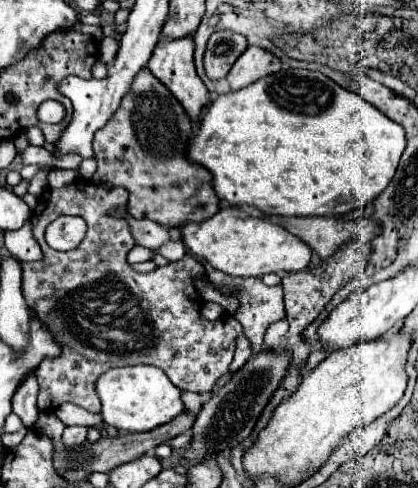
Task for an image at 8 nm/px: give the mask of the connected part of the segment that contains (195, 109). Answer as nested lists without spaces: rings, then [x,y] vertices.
[[[183,37],[183,39],[177,39],[177,41],[167,41],[167,39],[161,41],[159,45],[156,45],[147,67],[159,81],[163,81],[163,85],[167,85],[167,89],[173,93],[173,97],[177,97],[177,101],[181,103],[181,107],[185,109],[189,119],[193,123],[197,123],[201,109],[209,103],[209,97],[207,97],[209,91],[203,85],[203,81],[199,79],[199,75],[195,73],[193,39]]]

